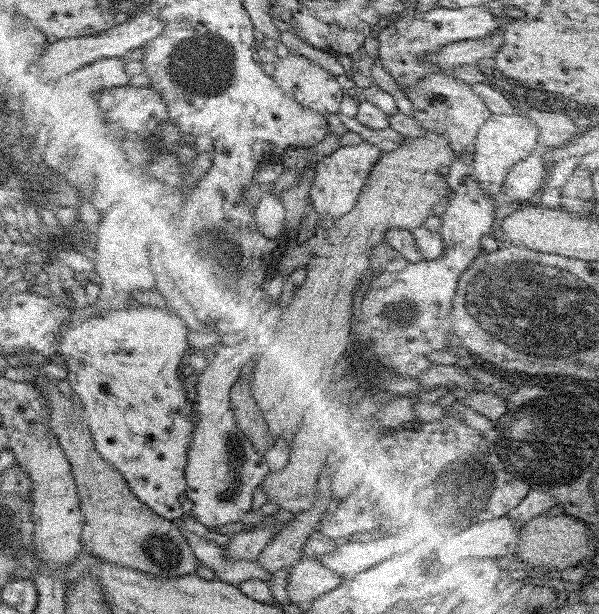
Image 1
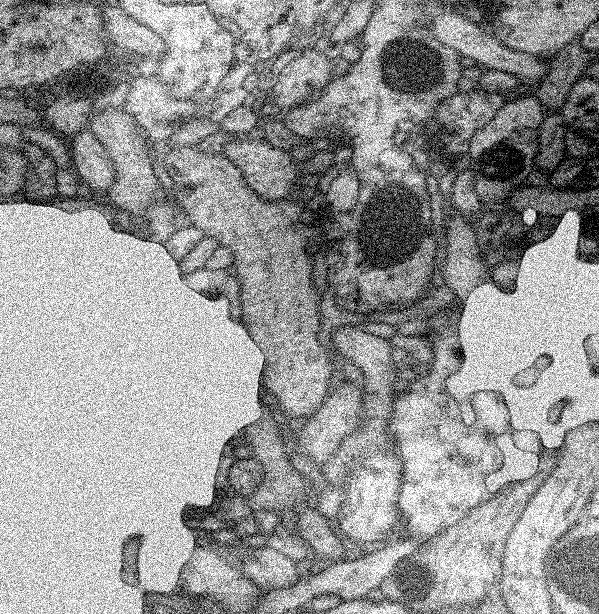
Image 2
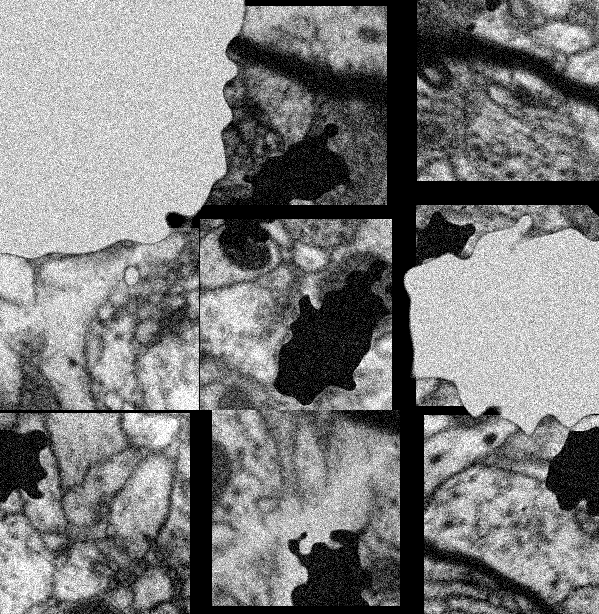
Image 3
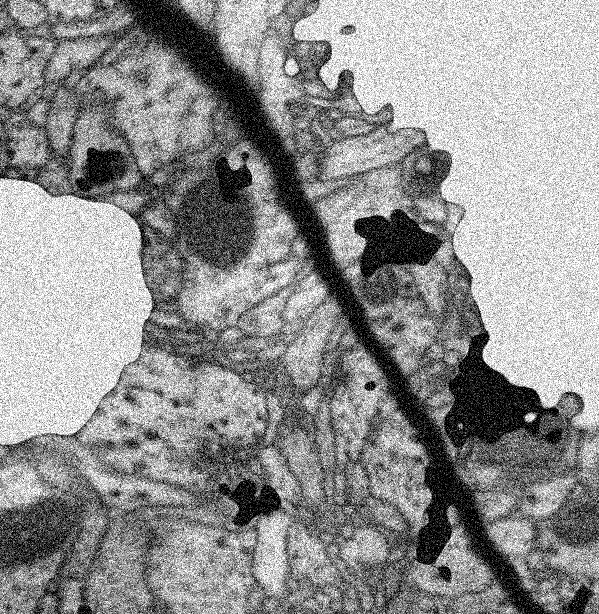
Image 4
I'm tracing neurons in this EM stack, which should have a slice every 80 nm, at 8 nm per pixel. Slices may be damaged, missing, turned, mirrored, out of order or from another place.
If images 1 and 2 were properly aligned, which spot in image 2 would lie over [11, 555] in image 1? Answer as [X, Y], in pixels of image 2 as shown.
[571, 598]

